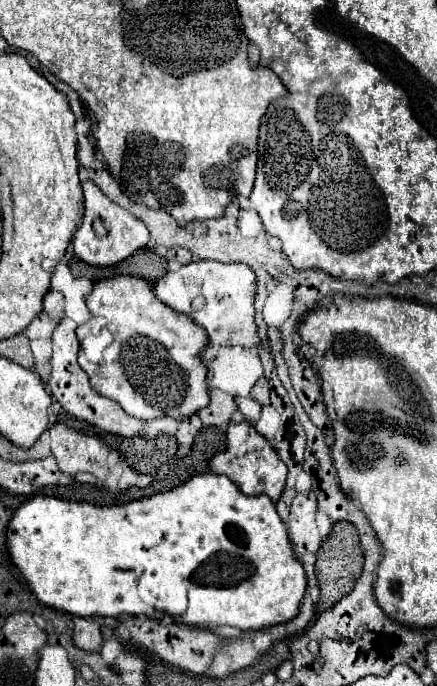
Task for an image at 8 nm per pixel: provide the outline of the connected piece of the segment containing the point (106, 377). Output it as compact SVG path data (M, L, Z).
M114 276L98 280L86 298L86 306L90 310L90 318L82 326L78 326L78 340L82 342L86 336L100 332L100 328L110 330L110 334L114 336L114 342L104 350L100 362L88 360L84 352L80 352L78 358L80 366L90 376L92 388L98 394L118 402L126 414L142 420L152 420L162 414L174 420L184 420L208 406L208 368L202 362L202 352L210 344L208 336L190 318L176 314L172 308L160 302L148 282L136 276Z

